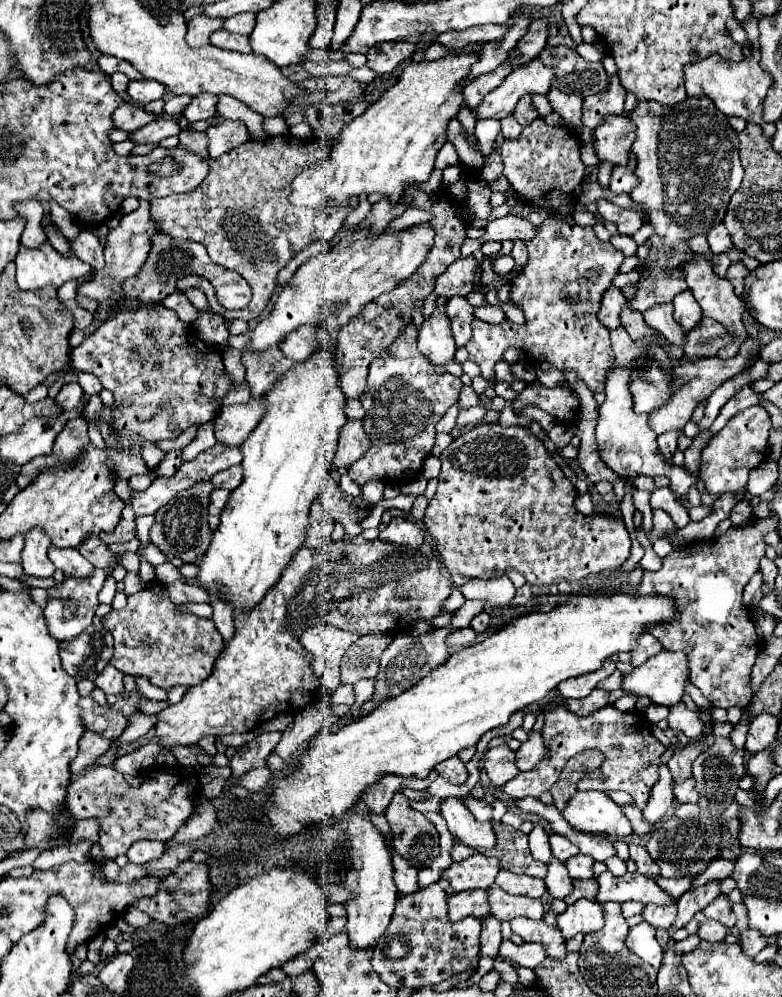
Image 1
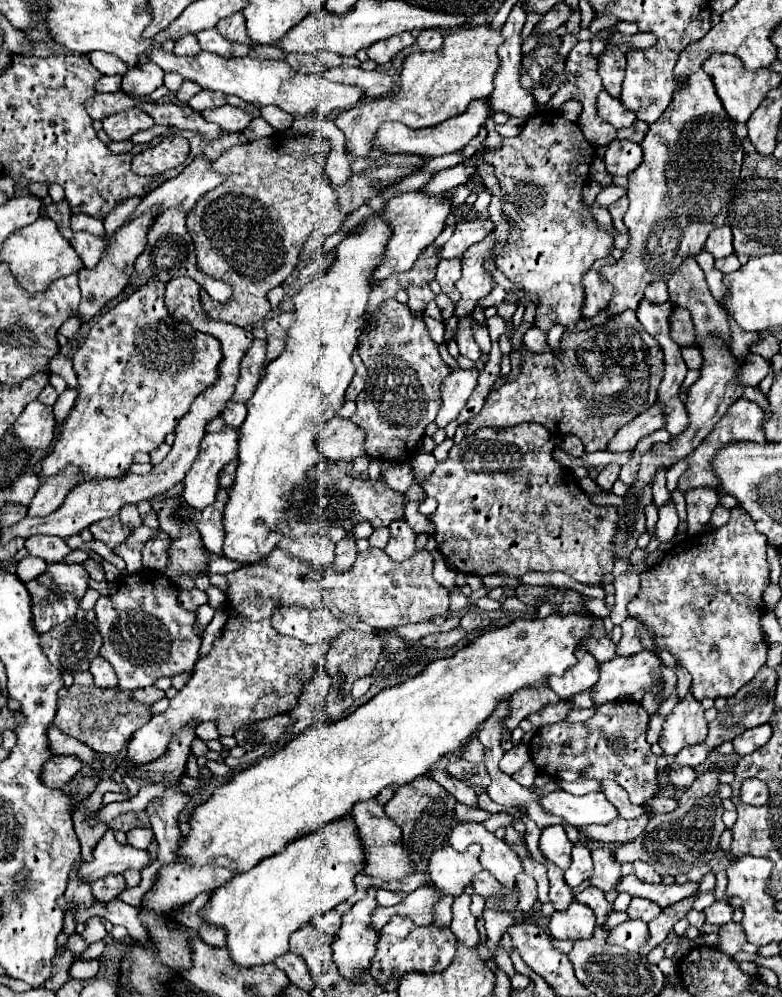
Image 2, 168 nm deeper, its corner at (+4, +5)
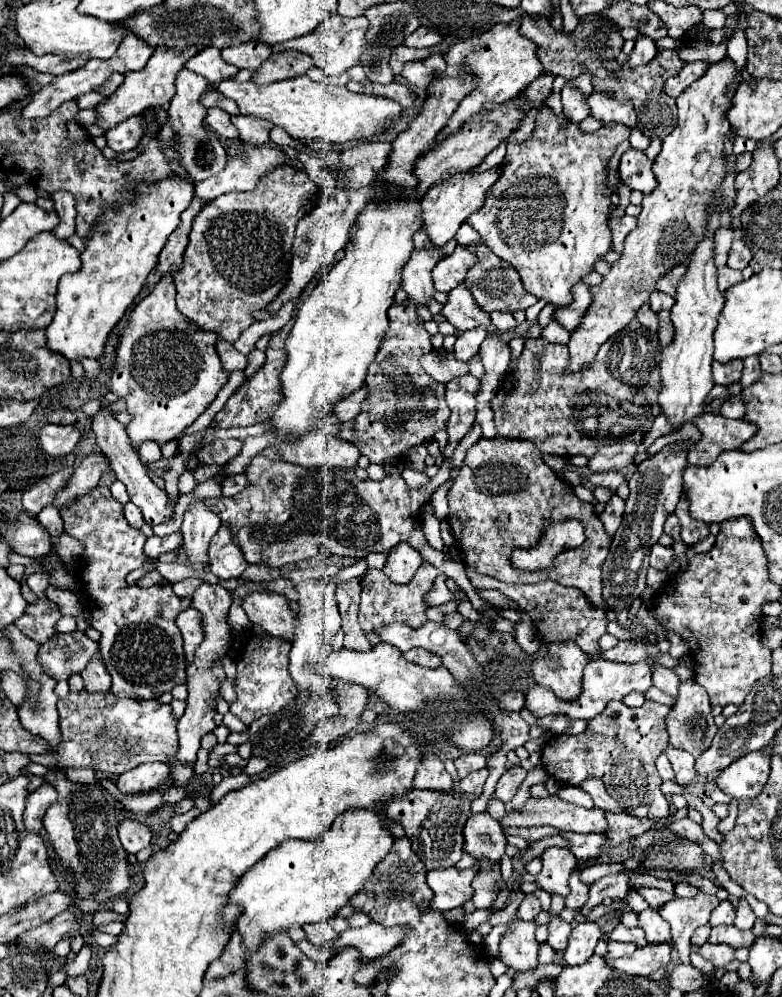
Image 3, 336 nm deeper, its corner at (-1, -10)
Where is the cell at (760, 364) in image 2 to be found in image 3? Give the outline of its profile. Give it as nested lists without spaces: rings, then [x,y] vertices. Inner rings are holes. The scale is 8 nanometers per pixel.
[[[732,395],[730,399],[726,399],[720,413],[728,419],[742,419],[742,415],[746,413],[746,403],[742,401],[742,395]]]

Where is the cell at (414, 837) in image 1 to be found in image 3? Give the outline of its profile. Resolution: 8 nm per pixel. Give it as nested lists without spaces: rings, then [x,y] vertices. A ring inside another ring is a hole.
[[[414,789],[406,799],[394,799],[388,803],[386,815],[400,823],[406,831],[406,837],[412,841],[412,851],[424,863],[428,871],[436,867],[450,867],[464,853],[464,835],[462,829],[470,817],[470,797],[460,789],[452,791],[420,791]]]

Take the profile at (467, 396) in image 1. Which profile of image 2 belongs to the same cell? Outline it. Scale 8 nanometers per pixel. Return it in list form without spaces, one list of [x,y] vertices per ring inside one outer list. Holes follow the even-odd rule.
[[[455,368],[451,370],[451,374],[441,382],[441,400],[443,400],[443,406],[437,414],[437,420],[435,424],[439,428],[445,428],[449,422],[453,422],[461,408],[465,406],[469,394],[473,392],[475,384],[477,384],[477,376],[479,376],[479,370],[477,368]]]

